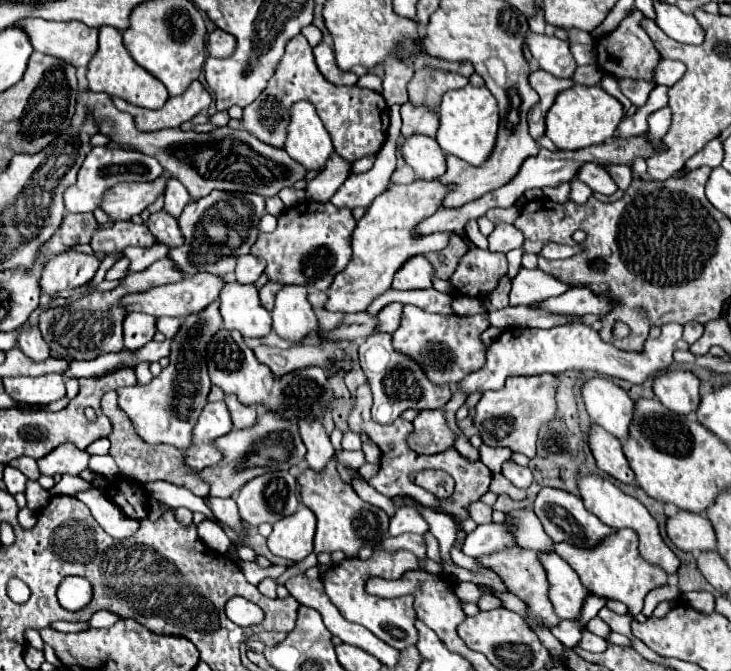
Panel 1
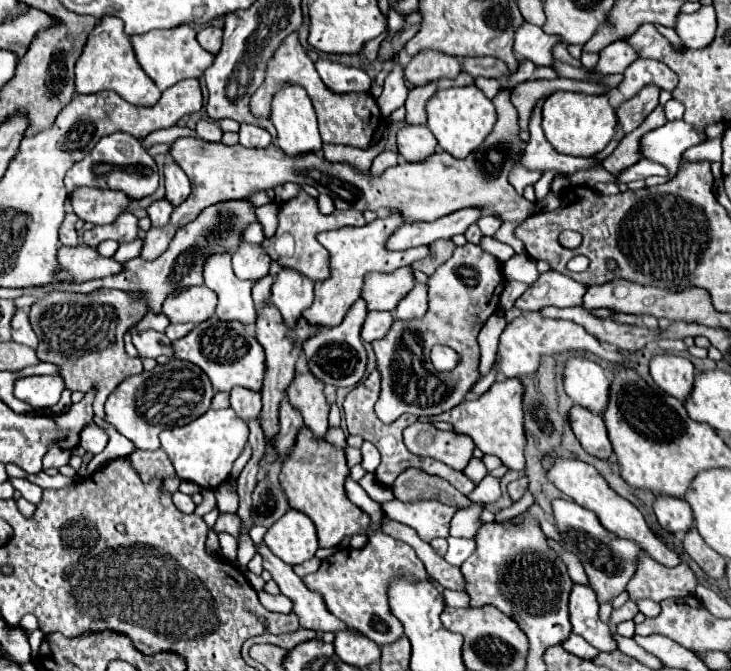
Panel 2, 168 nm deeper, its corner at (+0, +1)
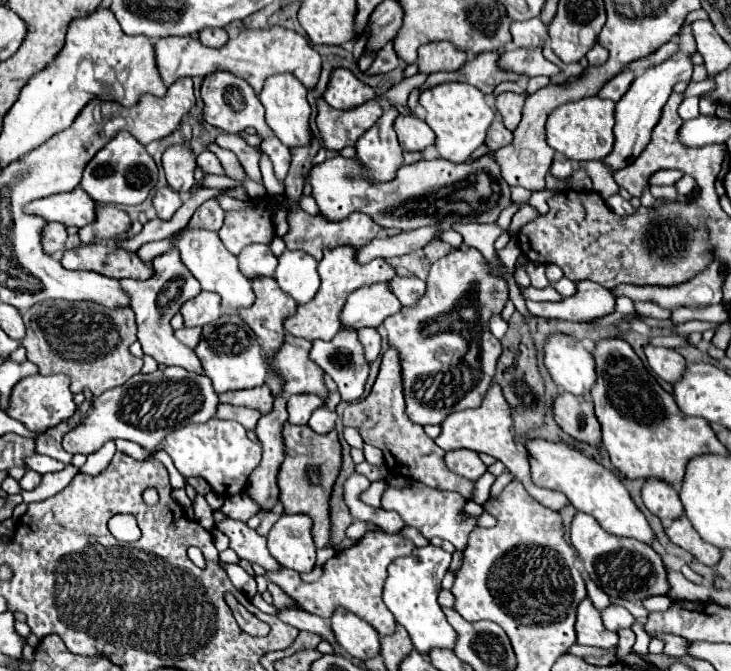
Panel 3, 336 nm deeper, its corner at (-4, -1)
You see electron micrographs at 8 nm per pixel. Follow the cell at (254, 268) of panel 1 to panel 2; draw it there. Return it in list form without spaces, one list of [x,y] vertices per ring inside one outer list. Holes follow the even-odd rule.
[[[242,243],[234,253],[232,253],[232,267],[238,279],[248,279],[248,281],[258,281],[264,275],[268,275],[270,267],[270,257],[258,249],[258,245]]]

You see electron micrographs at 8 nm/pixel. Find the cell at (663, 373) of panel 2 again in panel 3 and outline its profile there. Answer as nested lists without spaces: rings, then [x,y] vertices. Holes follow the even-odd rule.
[[[646,345],[646,357],[652,371],[668,383],[676,383],[682,377],[682,371],[686,369],[686,359],[668,347]]]

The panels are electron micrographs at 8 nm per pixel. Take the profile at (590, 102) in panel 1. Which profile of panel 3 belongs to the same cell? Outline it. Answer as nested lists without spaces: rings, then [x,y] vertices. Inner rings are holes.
[[[598,95],[556,107],[546,123],[548,145],[572,161],[602,161],[614,147],[614,109],[614,101]]]

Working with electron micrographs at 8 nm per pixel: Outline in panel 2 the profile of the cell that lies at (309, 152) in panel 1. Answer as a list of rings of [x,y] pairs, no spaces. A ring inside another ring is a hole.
[[[288,85],[282,91],[274,95],[272,101],[272,123],[278,131],[278,147],[288,155],[306,155],[316,153],[322,149],[322,139],[318,133],[318,121],[314,105],[308,97],[308,93],[298,85]]]

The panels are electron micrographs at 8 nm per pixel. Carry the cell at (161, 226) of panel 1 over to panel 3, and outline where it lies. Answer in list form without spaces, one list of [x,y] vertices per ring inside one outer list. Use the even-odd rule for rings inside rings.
[[[162,187],[156,191],[152,203],[154,203],[154,209],[160,219],[170,219],[176,213],[176,209],[182,205],[182,197],[174,189]]]

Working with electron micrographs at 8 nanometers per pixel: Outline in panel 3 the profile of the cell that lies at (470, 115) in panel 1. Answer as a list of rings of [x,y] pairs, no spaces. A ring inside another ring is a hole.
[[[440,83],[422,91],[420,105],[426,109],[426,123],[436,133],[436,151],[440,157],[464,163],[486,139],[486,131],[494,119],[494,109],[486,103],[484,95],[468,83]]]

